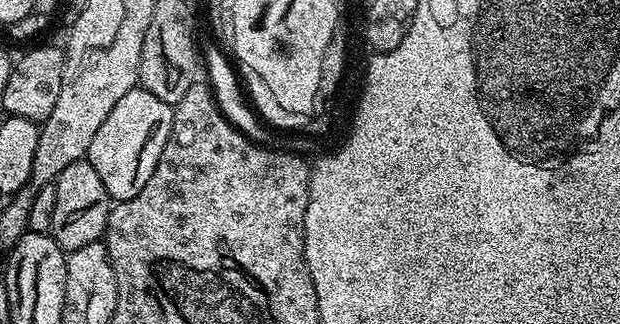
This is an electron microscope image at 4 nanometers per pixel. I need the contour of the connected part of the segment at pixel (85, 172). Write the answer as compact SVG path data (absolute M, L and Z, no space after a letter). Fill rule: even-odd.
M81 159L68 165L68 169L64 169L53 184L56 189L56 209L52 209L49 234L67 253L99 242L106 233L112 200L96 169L92 169L89 161Z

